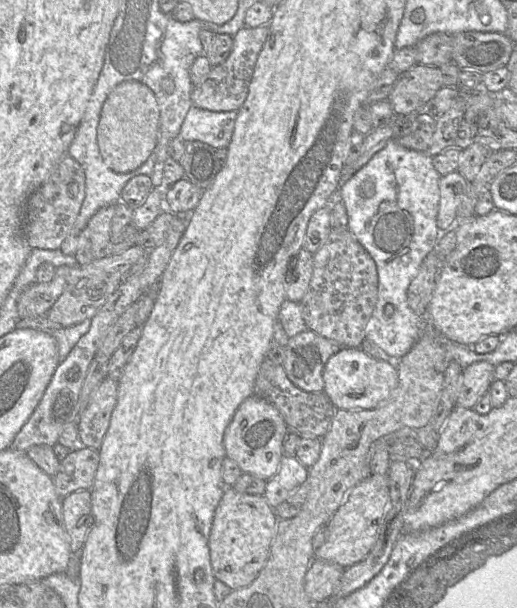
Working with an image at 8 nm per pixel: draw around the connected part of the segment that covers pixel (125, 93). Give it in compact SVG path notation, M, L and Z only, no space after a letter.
M136 80L119 83L103 103L97 125L97 144L104 163L116 173L136 170L154 152L158 143L159 129L160 111L153 91Z

